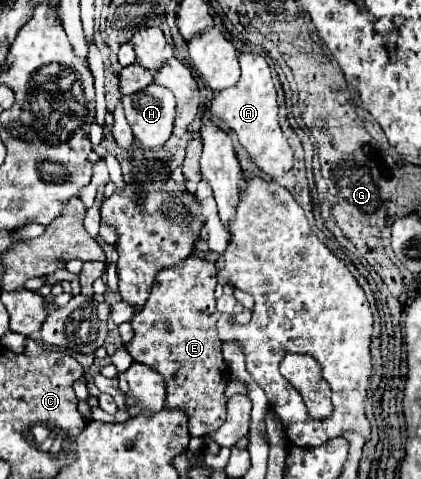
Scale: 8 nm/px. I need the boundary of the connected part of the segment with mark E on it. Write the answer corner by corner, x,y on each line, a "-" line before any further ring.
190,254
176,266
162,268
154,278
150,298
142,312
132,318
134,338
126,344
134,362
156,370
166,382
164,408
184,410
190,436
206,436
218,430
226,420
224,390
228,384
228,366
222,360
216,322
220,318
214,300
216,266

